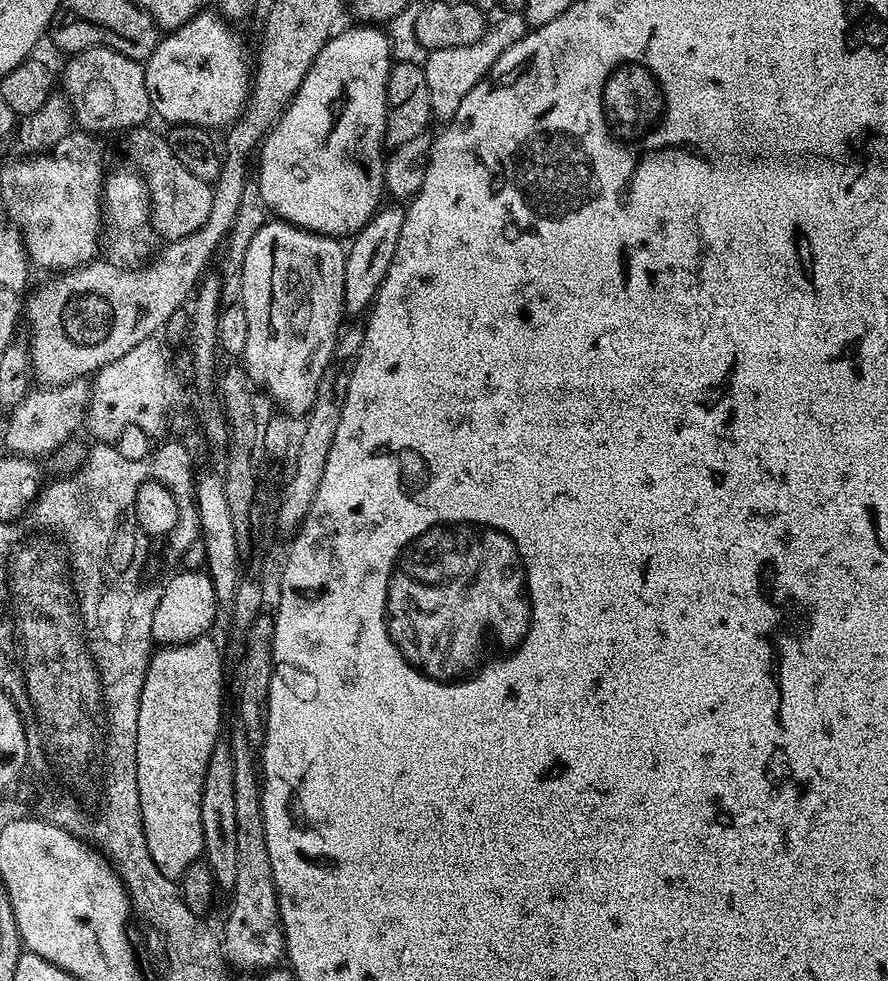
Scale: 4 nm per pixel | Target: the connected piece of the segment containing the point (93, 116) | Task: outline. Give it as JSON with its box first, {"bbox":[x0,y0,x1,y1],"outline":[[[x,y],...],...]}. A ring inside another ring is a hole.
{"bbox":[63,48,153,134],"outline":[[[83,48],[81,52],[67,57],[68,65],[64,68],[63,95],[68,98],[72,107],[72,118],[77,129],[88,134],[96,132],[120,132],[135,130],[149,123],[148,116],[153,115],[150,94],[146,90],[144,64],[138,60],[126,58],[126,54],[114,51],[113,48]]]}

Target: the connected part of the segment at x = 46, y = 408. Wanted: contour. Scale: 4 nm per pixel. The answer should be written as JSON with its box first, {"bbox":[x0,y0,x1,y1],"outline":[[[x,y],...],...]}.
{"bbox":[4,378,92,458],"outline":[[[81,378],[61,384],[55,390],[44,386],[33,387],[16,408],[7,413],[8,425],[4,428],[4,444],[9,453],[17,456],[41,458],[46,452],[55,452],[69,443],[68,440],[85,423],[86,409],[92,389],[87,379]]]}

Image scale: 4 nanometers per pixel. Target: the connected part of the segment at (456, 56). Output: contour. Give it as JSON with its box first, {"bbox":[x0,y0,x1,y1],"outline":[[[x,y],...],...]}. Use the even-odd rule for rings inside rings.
{"bbox":[422,12,526,122],"outline":[[[504,12],[496,21],[489,23],[484,29],[482,38],[478,42],[470,42],[466,46],[446,46],[434,48],[427,53],[427,59],[422,67],[426,74],[426,82],[430,86],[432,99],[432,115],[440,122],[447,122],[454,118],[458,106],[462,106],[462,98],[478,86],[478,82],[487,76],[489,70],[502,58],[502,54],[511,44],[518,42],[526,31],[525,21],[520,12]]]}

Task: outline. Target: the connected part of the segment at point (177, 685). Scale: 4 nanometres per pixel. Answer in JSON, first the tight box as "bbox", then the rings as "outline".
{"bbox":[137,635,224,878],"outline":[[[211,635],[187,644],[160,646],[151,653],[142,686],[137,724],[137,784],[150,858],[162,874],[179,878],[204,851],[202,782],[210,754],[222,738],[224,660]]]}

